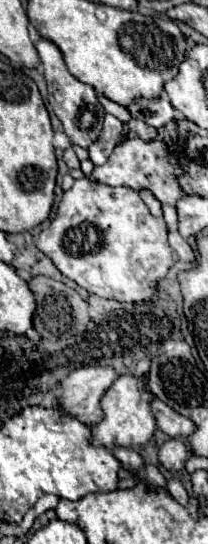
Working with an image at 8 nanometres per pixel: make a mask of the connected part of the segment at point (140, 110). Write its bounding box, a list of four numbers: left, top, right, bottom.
[127,97,175,127]

